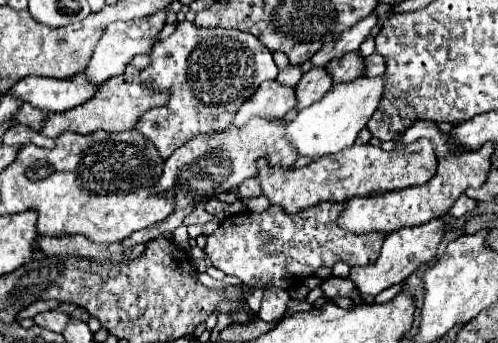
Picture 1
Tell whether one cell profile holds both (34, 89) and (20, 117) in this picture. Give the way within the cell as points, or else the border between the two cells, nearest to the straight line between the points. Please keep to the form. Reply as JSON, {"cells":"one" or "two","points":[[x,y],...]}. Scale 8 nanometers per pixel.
{"cells":"two","points":[[23,103],[31,104],[32,106],[34,106],[34,108],[39,108],[43,113],[48,113],[49,115]]}

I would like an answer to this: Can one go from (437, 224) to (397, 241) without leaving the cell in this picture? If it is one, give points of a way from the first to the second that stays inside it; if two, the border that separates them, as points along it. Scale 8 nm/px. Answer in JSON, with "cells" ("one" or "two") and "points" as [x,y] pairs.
{"cells":"one","points":[[411,246],[399,251]]}

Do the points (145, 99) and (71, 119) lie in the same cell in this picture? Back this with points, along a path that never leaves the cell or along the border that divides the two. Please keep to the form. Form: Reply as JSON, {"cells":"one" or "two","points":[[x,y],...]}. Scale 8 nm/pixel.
{"cells":"one","points":[[106,109]]}

